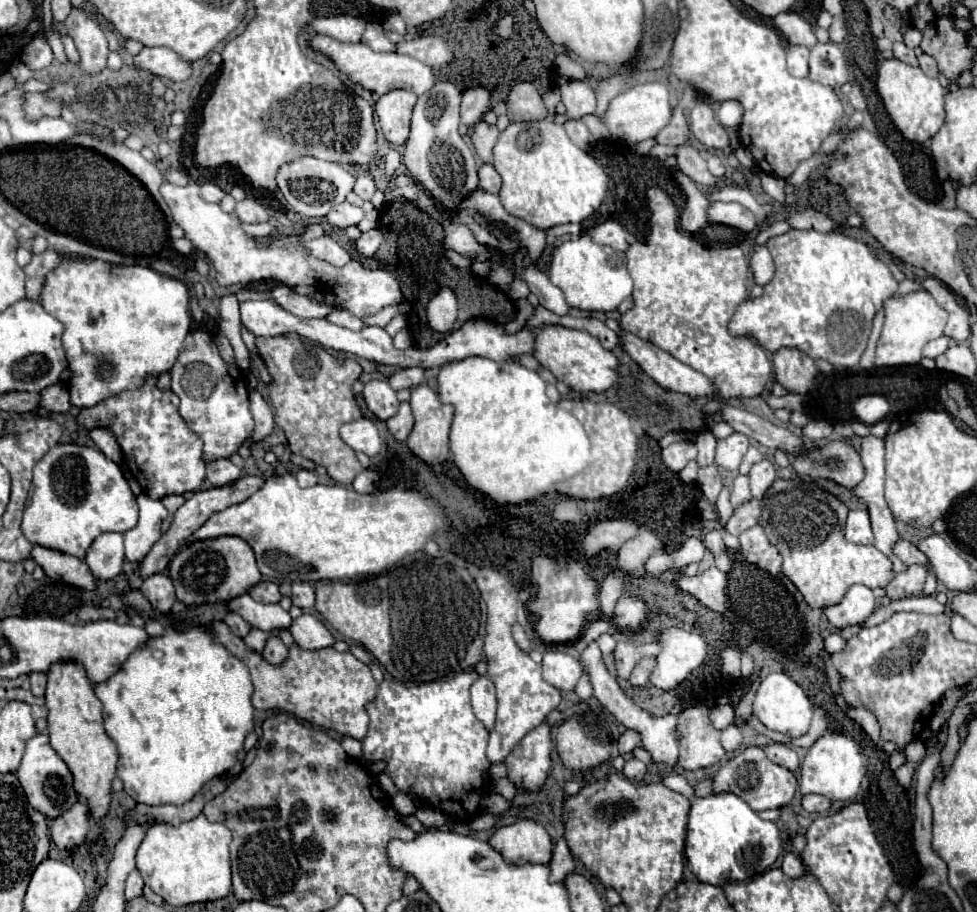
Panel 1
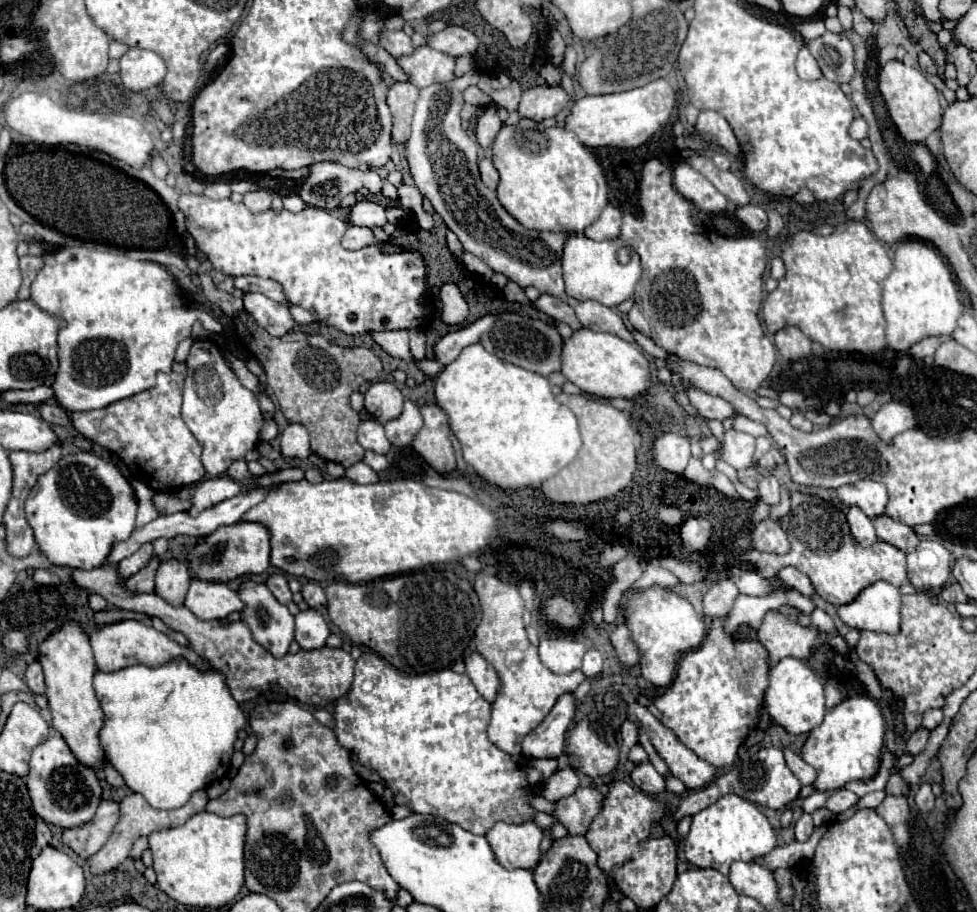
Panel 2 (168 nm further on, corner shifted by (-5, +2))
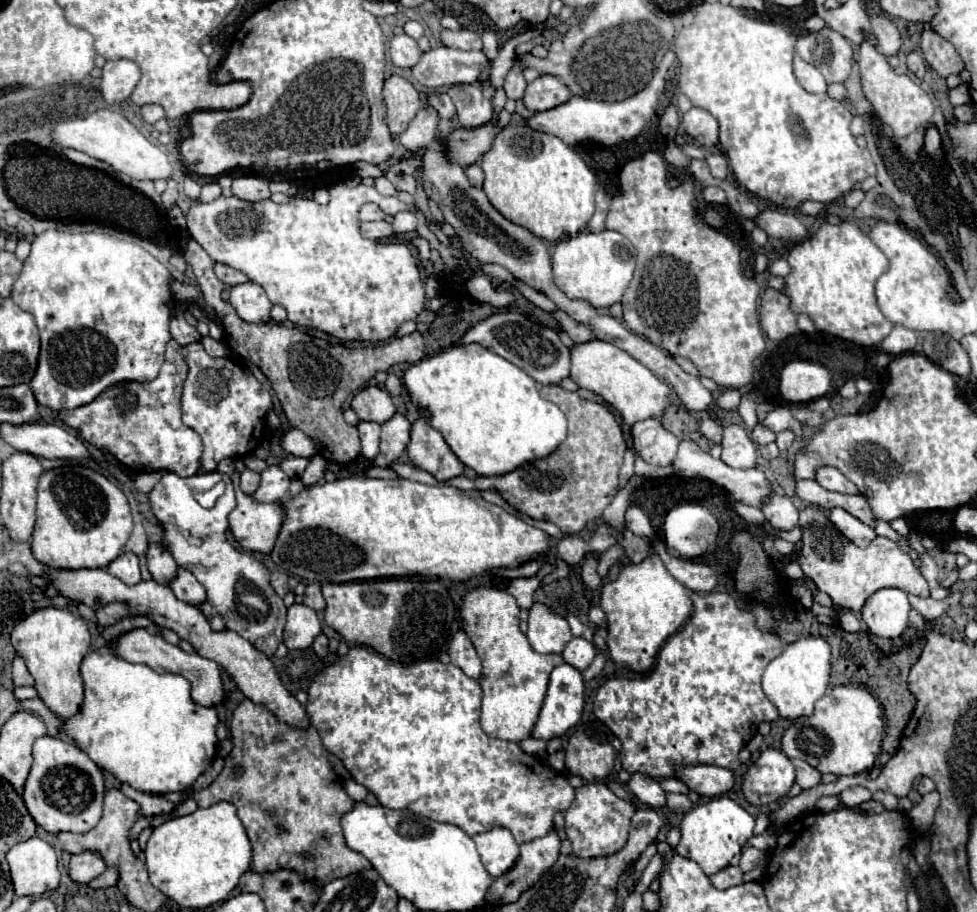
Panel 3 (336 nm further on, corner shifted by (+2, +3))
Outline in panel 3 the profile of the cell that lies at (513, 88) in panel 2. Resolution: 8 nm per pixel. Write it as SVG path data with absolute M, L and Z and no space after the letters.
M514 66L506 80L504 80L504 90L506 90L506 96L512 98L512 100L520 100L524 96L524 90L526 90L526 80L522 76L522 68L520 66Z

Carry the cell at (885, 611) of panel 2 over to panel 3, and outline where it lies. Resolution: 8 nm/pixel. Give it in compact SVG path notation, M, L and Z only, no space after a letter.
M884 588L868 598L862 608L862 620L874 636L896 640L908 628L910 610L906 592L898 588Z

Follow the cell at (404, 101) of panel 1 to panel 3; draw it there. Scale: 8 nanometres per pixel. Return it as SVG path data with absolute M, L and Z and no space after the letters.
M390 76L384 82L382 96L388 106L386 124L392 132L392 136L398 136L408 128L408 124L420 110L420 106L422 106L420 92L414 88L414 84L410 80L406 80L402 76Z

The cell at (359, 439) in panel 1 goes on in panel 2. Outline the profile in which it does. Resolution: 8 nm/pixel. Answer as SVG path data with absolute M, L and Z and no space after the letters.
M367 419L367 421L361 421L359 429L357 429L357 441L363 449L371 449L375 453L387 453L391 443L387 441L385 437L385 431L383 431L383 425L379 421L373 421L373 419Z

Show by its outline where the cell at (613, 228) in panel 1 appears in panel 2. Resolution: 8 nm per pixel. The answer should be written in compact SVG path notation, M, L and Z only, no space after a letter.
M607 205L601 213L601 217L583 231L585 237L595 239L595 241L605 241L605 239L617 239L621 235L621 223L623 223L623 215L619 209L615 209L613 205Z

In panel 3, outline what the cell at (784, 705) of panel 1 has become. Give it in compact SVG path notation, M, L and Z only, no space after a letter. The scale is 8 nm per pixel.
M802 636L796 642L790 642L786 650L766 666L762 676L762 690L778 708L782 718L796 720L800 716L810 716L814 712L814 704L828 690L830 670L830 644L822 636Z

